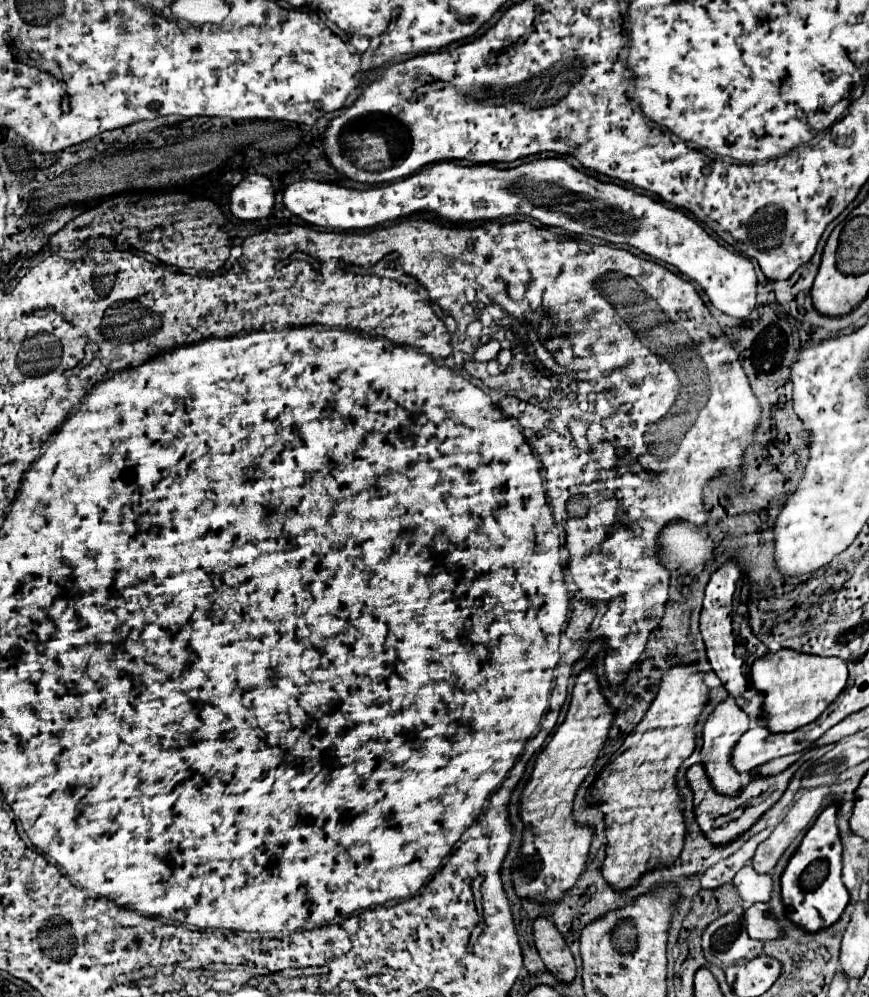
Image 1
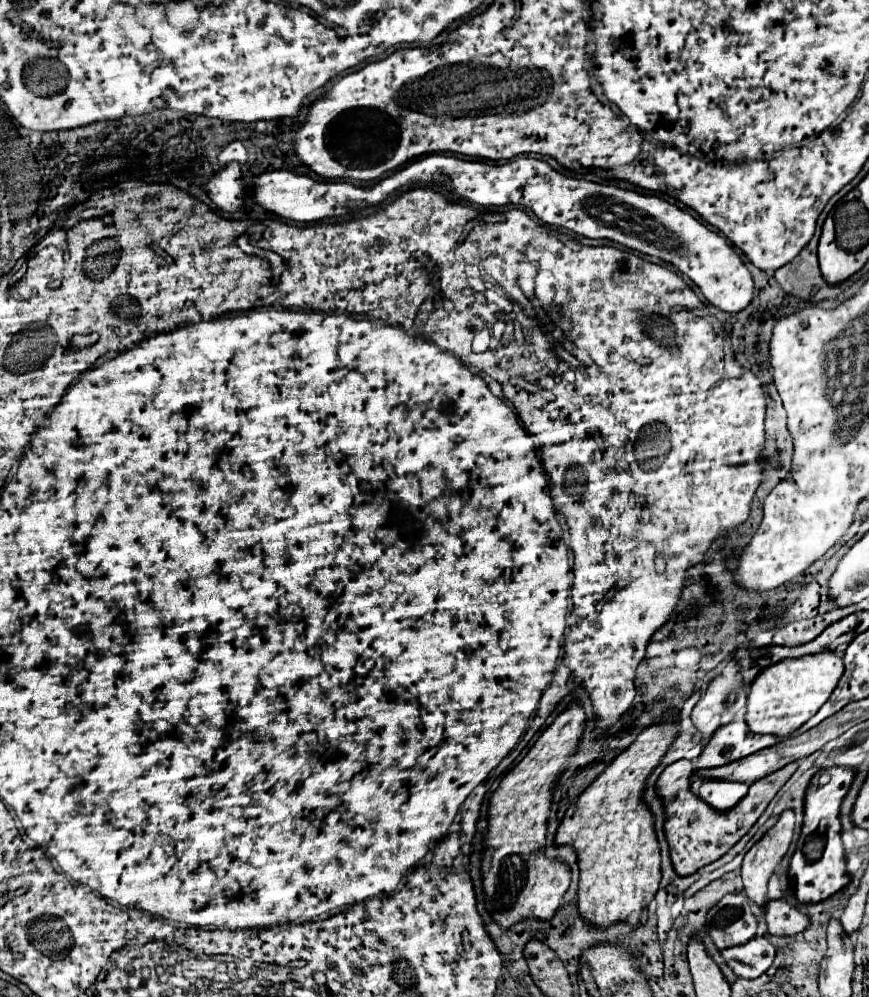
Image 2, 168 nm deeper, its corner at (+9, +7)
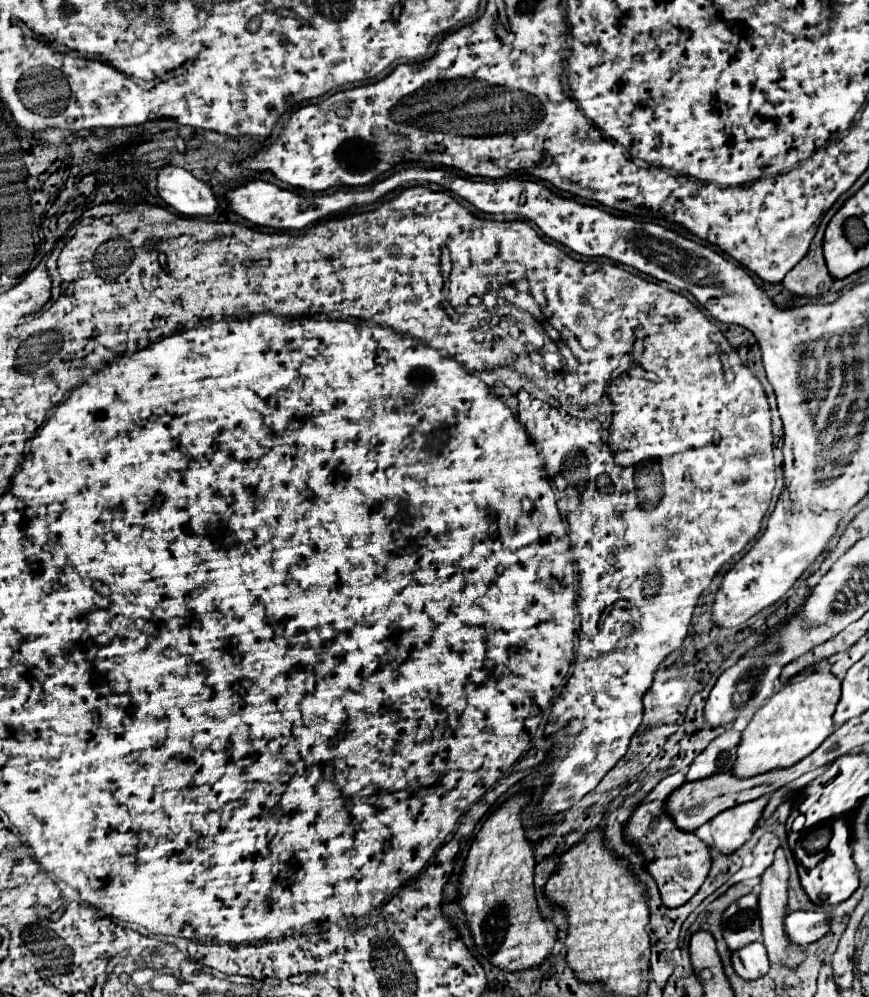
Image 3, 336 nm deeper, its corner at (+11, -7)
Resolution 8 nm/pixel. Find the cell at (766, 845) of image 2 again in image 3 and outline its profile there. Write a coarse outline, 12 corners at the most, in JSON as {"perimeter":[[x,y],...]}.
{"perimeter":[[784,849],[758,883],[762,939],[772,963],[796,967],[784,935],[788,865]]}

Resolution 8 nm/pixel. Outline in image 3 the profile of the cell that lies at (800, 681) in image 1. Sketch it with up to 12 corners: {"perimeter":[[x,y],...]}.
{"perimeter":[[834,673],[786,683],[742,731],[736,777],[790,767],[836,727]]}

